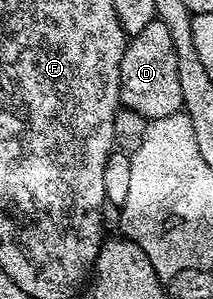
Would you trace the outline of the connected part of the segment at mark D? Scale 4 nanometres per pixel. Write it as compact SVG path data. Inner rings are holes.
M157 19L143 26L143 30L139 30L139 34L132 36L125 45L125 53L121 59L121 104L135 114L145 116L148 121L167 118L182 111L175 46L171 42L171 34L167 34L167 26L163 26L163 22Z

